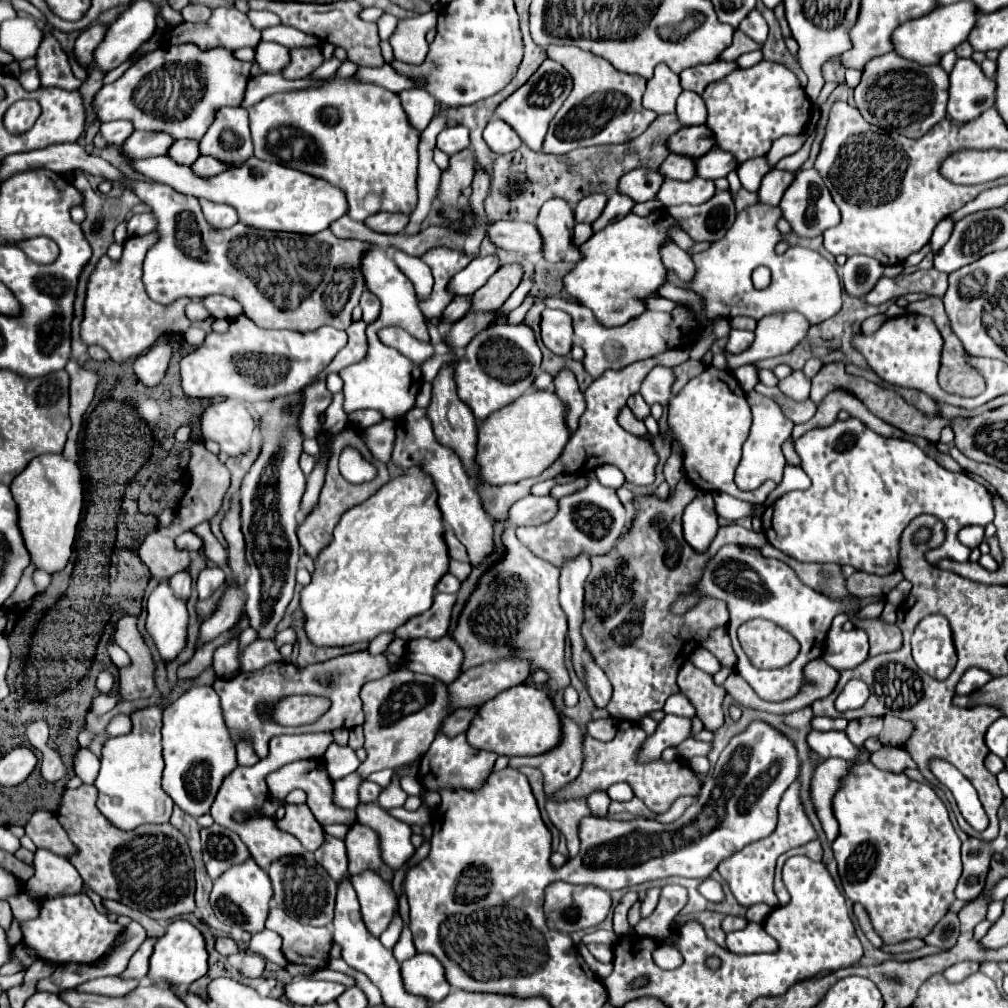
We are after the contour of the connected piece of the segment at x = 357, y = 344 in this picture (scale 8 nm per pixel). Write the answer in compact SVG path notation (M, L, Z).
M364 320L352 322L350 328L346 328L346 334L348 334L348 344L334 356L334 360L324 368L322 376L316 382L326 380L328 374L340 372L346 366L356 364L358 360L364 360L366 348L368 348L368 342L366 342L366 322Z

